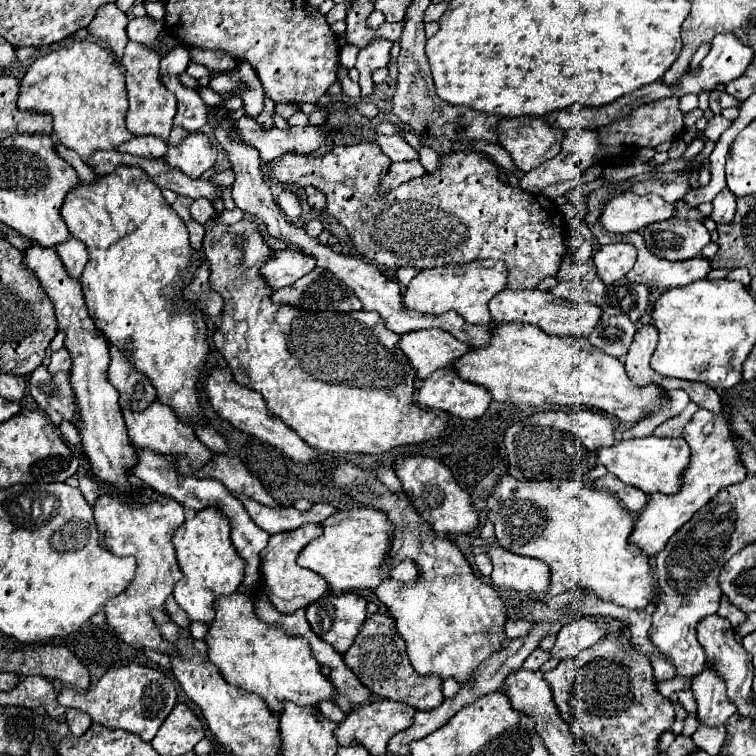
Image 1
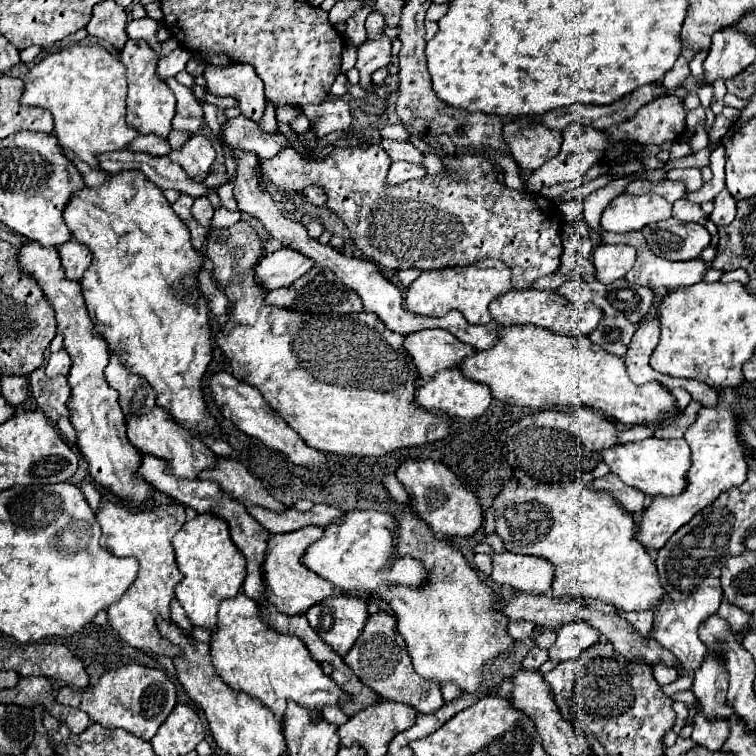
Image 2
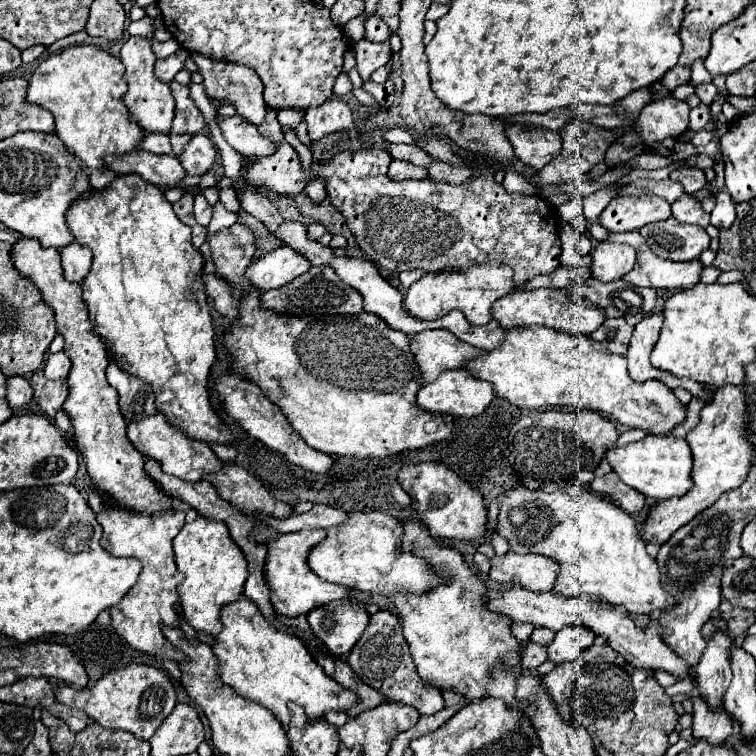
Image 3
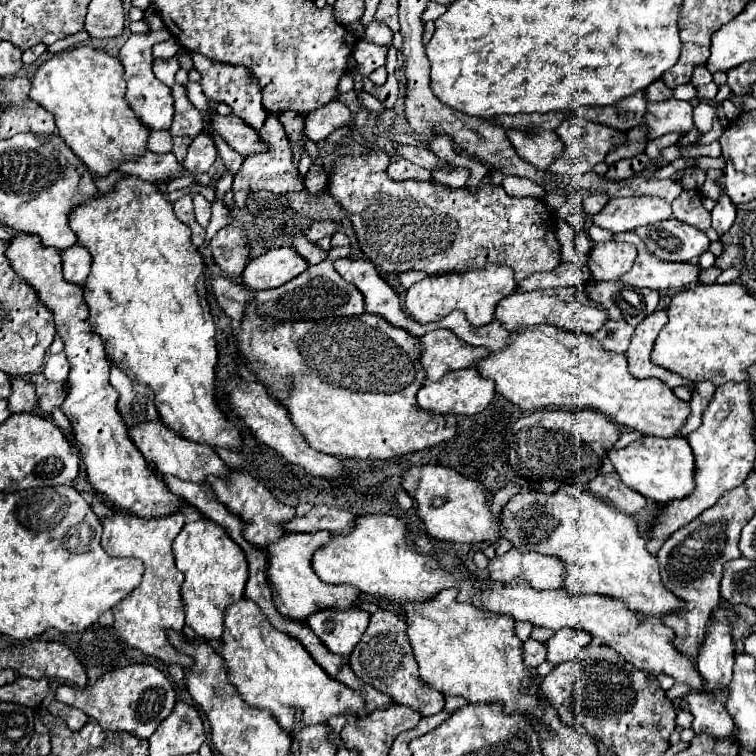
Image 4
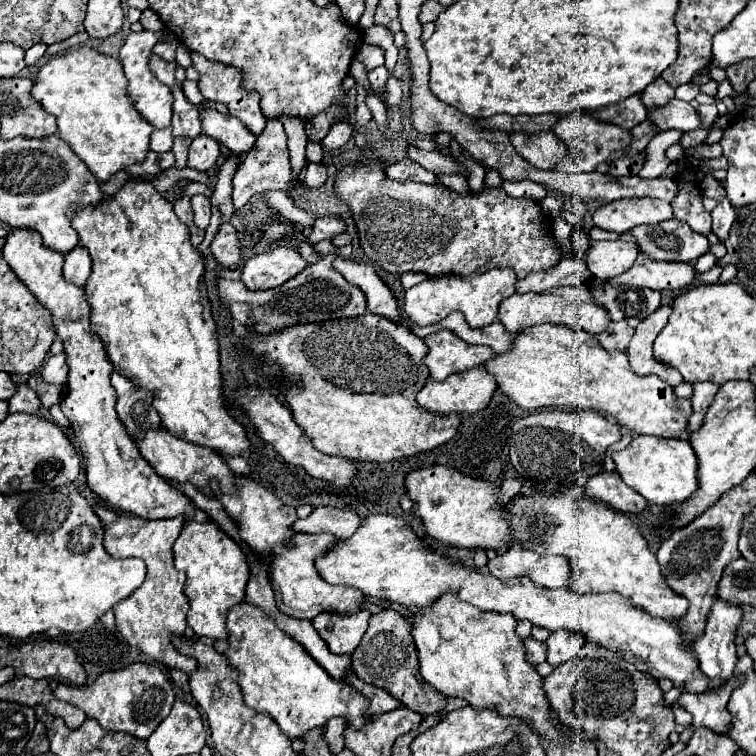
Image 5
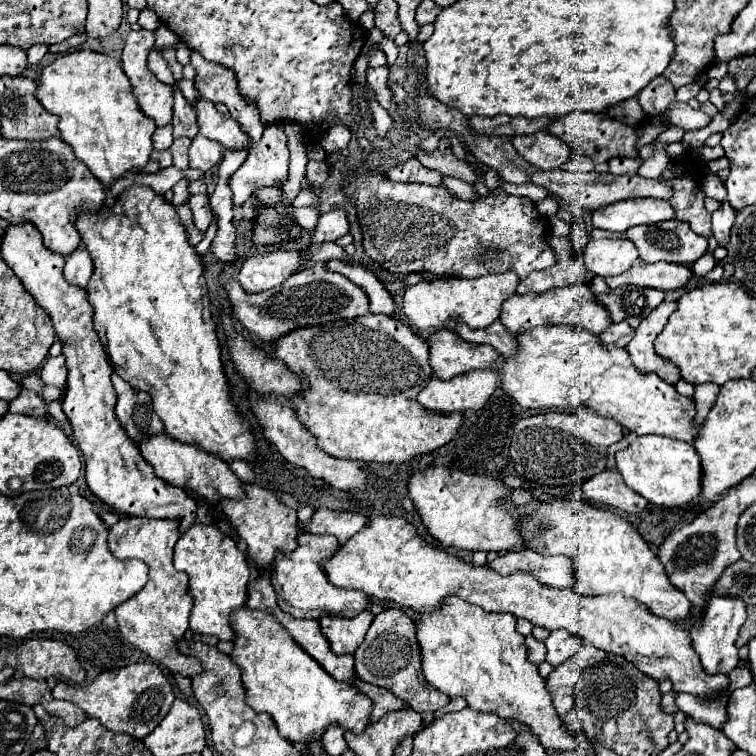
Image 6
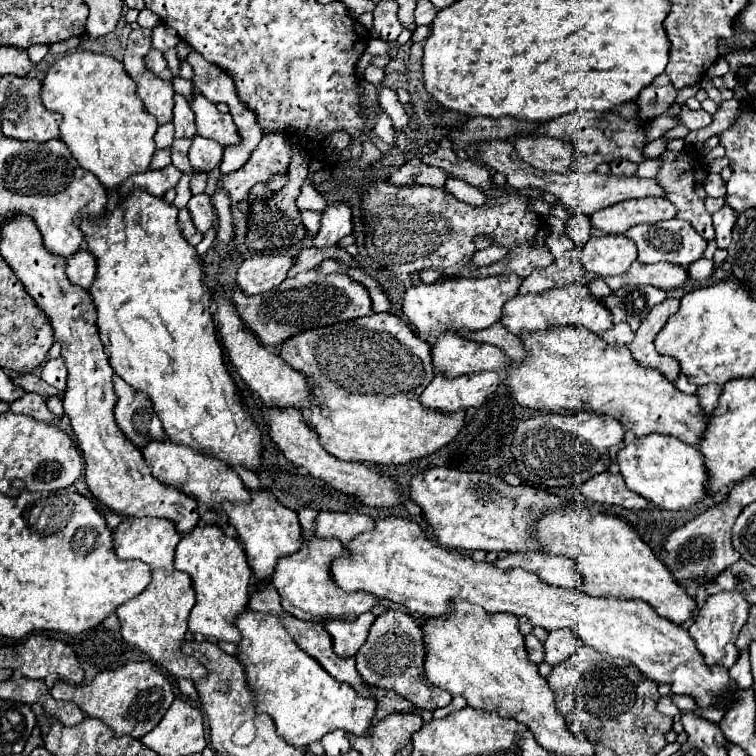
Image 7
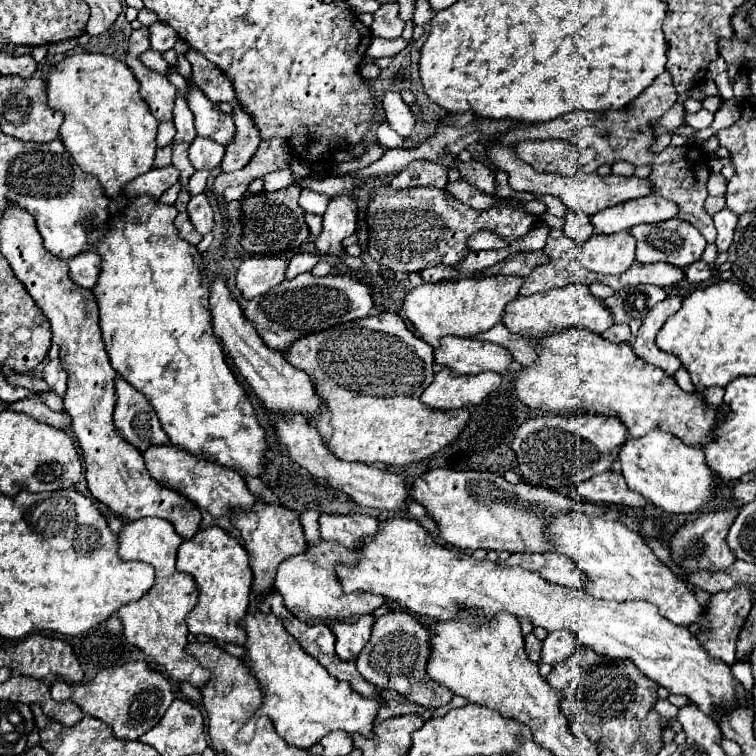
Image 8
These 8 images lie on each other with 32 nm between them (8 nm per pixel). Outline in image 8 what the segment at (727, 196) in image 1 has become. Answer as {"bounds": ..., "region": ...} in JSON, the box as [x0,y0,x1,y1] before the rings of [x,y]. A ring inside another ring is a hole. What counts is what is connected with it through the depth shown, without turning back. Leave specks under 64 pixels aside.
{"bounds":[714,210,738,252],"region":[[[720,210],[716,216],[714,216],[714,226],[718,230],[718,238],[716,238],[716,248],[718,252],[728,252],[730,244],[732,244],[732,238],[734,238],[734,228],[736,228],[736,222],[738,218],[728,210]]]}

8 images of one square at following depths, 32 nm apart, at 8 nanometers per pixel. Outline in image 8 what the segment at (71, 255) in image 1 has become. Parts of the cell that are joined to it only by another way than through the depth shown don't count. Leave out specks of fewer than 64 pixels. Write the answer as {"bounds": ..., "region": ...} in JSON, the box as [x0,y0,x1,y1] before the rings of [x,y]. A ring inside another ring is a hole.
{"bounds":[70,250,102,288],"region":[[[88,250],[82,256],[76,256],[74,260],[70,260],[70,278],[82,286],[82,288],[94,288],[100,276],[100,268],[102,268],[102,258],[98,252]]]}

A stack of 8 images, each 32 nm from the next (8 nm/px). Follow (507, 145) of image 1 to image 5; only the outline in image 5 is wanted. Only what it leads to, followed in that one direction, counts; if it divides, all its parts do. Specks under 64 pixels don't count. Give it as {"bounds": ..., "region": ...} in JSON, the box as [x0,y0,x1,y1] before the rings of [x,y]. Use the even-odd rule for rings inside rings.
{"bounds":[510,130,566,170],"region":[[[550,130],[536,134],[510,134],[510,142],[524,160],[540,170],[554,170],[566,156],[566,144]]]}

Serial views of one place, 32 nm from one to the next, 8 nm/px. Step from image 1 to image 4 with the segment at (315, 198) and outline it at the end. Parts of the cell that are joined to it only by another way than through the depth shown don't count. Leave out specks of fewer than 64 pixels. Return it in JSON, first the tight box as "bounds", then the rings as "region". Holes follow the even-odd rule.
{"bounds":[304,170,328,194],"region":[[[310,170],[304,178],[304,186],[308,192],[320,194],[326,188],[326,180],[328,180],[328,176],[324,170]]]}

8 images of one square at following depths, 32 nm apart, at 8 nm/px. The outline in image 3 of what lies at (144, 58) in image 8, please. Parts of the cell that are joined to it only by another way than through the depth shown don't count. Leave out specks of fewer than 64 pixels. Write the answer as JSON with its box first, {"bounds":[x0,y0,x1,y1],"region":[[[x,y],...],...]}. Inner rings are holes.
{"bounds":[154,48,188,84],"region":[[[180,48],[180,50],[178,50],[176,54],[172,54],[170,58],[166,58],[166,60],[156,60],[156,64],[154,64],[154,74],[156,74],[156,78],[162,80],[164,84],[172,84],[170,80],[174,80],[174,76],[176,76],[178,70],[182,70],[182,64],[184,64],[186,56],[188,56],[188,52],[186,52],[184,48]]]}

